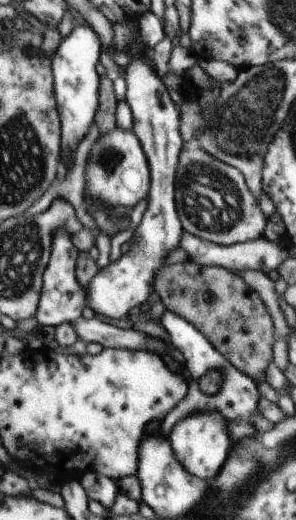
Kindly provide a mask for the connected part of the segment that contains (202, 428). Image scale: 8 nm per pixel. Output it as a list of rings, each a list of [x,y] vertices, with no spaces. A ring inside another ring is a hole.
[[[202,410],[198,414],[190,414],[182,418],[178,424],[170,430],[170,450],[173,450],[174,458],[184,470],[200,480],[214,480],[216,474],[220,474],[226,458],[229,457],[230,435],[226,430],[226,420],[212,410]]]

